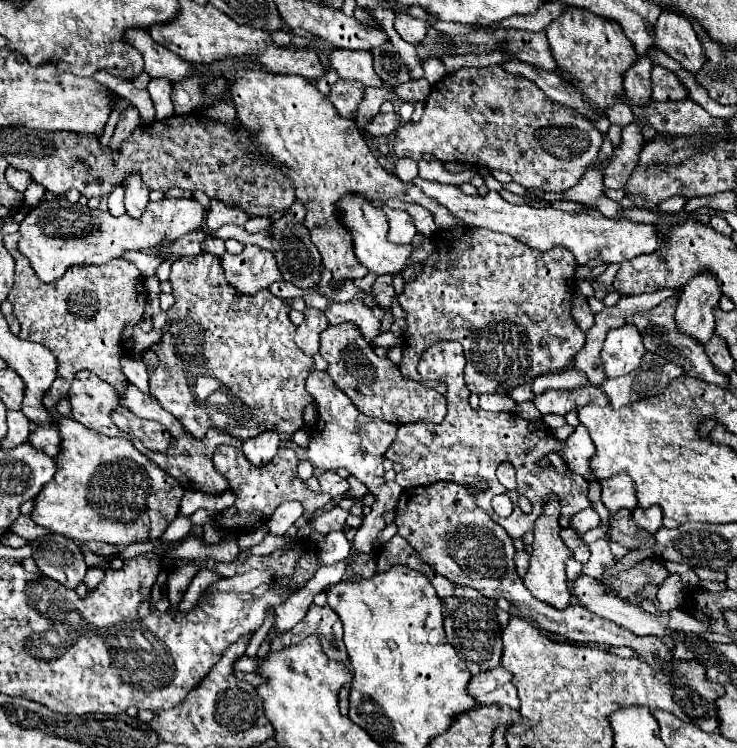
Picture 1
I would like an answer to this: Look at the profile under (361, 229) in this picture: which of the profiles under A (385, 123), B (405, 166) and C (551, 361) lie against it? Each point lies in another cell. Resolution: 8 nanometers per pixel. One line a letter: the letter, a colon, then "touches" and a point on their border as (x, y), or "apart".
A: apart
B: apart
C: touches (431, 251)

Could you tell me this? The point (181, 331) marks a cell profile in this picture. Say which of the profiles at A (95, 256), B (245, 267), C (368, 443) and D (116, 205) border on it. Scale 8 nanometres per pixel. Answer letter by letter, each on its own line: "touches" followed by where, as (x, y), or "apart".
A: apart
B: touches (233, 286)
C: touches (305, 387)
D: apart

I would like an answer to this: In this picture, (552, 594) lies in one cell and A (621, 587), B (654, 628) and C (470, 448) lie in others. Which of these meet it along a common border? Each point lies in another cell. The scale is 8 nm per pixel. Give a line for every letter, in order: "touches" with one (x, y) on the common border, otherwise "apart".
A: apart
B: touches (569, 591)
C: touches (544, 506)

